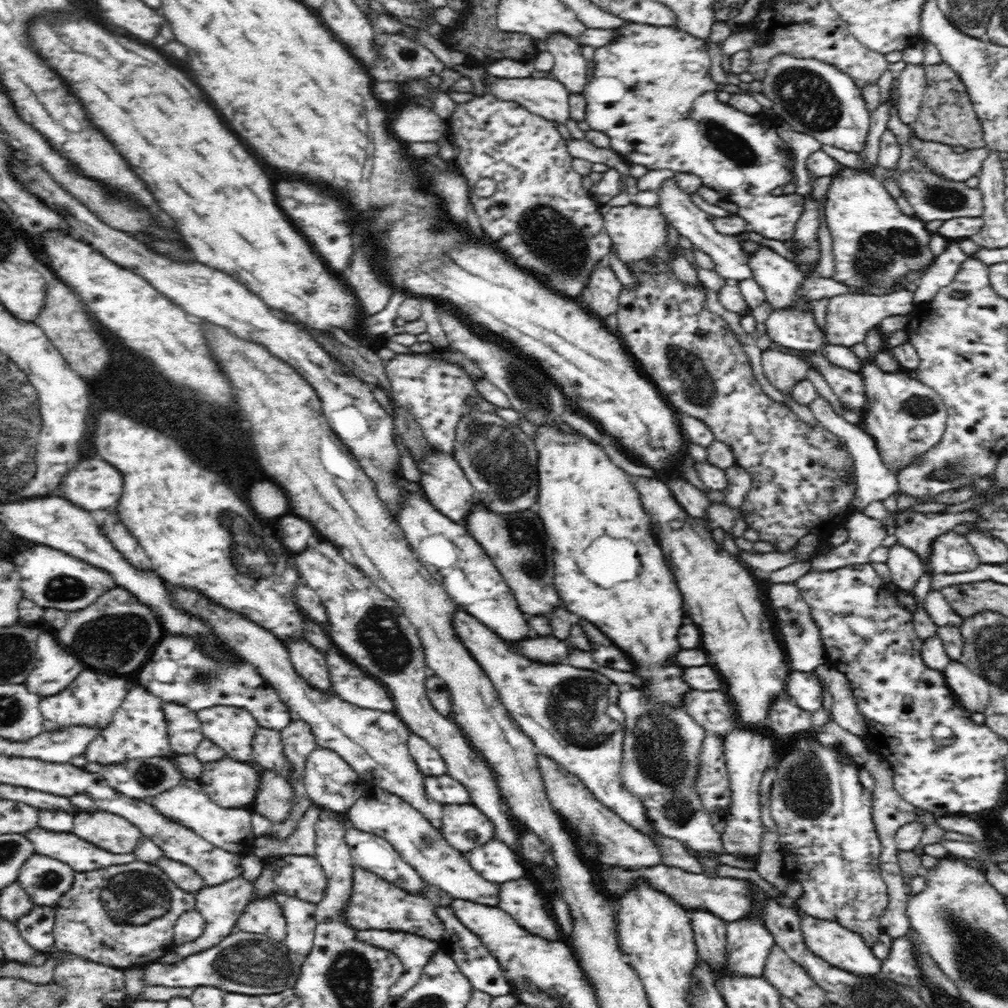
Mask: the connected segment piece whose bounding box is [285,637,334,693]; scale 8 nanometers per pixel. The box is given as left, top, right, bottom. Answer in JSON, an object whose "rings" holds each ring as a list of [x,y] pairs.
{"rings":[[[292,637],[285,642],[285,647],[288,649],[296,672],[308,681],[310,686],[334,693],[333,684],[329,679],[329,667],[322,651],[318,651],[304,638]]]}

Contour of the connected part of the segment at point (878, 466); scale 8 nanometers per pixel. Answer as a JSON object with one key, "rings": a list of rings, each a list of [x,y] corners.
{"rings":[[[819,395],[808,407],[814,413],[815,419],[820,425],[824,426],[827,431],[844,439],[847,449],[853,457],[855,465],[855,480],[857,481],[857,490],[854,492],[854,496],[852,496],[854,497],[854,500],[852,500],[854,512],[862,513],[868,504],[886,500],[888,496],[892,496],[892,494],[899,492],[897,472],[893,472],[892,469],[889,469],[882,463],[872,436],[866,431],[862,431],[857,424],[852,424],[838,415],[838,413],[832,409],[832,405],[828,403],[828,400]]]}

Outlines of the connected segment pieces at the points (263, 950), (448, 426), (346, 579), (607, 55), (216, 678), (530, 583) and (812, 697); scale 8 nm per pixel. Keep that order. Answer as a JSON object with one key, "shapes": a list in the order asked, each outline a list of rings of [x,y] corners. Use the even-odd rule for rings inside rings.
{"shapes":[[[[234,930],[216,947],[209,948],[181,959],[176,963],[162,965],[150,963],[144,967],[143,981],[146,987],[169,988],[213,987],[227,993],[261,997],[264,994],[286,994],[295,986],[306,957],[292,954],[285,942],[274,943],[264,934],[238,932]]],[[[412,353],[396,354],[383,363],[383,367],[390,381],[391,398],[395,400],[395,404],[413,416],[430,445],[442,453],[452,455],[455,452],[456,426],[468,412],[494,412],[494,405],[476,391],[477,379],[470,377],[458,363],[444,361],[438,355],[434,357],[426,353]],[[472,396],[476,396],[478,401],[471,406],[466,398]]],[[[328,542],[296,554],[294,566],[298,568],[304,584],[316,590],[316,594],[322,598],[322,604],[328,612],[328,626],[324,628],[328,628],[326,632],[332,642],[344,650],[344,656],[358,666],[364,666],[372,679],[387,688],[394,703],[394,713],[406,723],[412,734],[420,736],[438,750],[446,763],[446,774],[464,783],[472,804],[494,823],[493,838],[502,841],[519,855],[521,846],[508,822],[508,806],[504,803],[493,771],[453,719],[441,715],[427,697],[423,646],[420,646],[417,630],[407,617],[404,618],[402,608],[380,591],[358,567],[348,564]]],[[[628,23],[617,29],[616,38],[609,44],[600,46],[594,50],[592,58],[592,66],[590,66],[589,83],[586,84],[585,89],[581,92],[583,98],[586,100],[586,118],[592,130],[602,132],[608,135],[610,146],[609,148],[622,155],[623,158],[630,163],[645,166],[648,170],[673,170],[674,172],[686,172],[686,174],[696,174],[698,178],[703,181],[703,186],[708,186],[712,190],[716,190],[719,198],[722,201],[734,202],[742,212],[737,214],[746,218],[746,210],[750,208],[751,202],[758,200],[758,196],[766,196],[770,194],[774,188],[782,188],[790,182],[794,182],[795,171],[790,171],[786,167],[786,162],[792,156],[789,144],[780,138],[777,130],[772,128],[770,124],[764,122],[764,116],[753,115],[749,116],[744,112],[732,108],[728,103],[723,104],[718,101],[716,96],[716,85],[712,77],[710,77],[710,56],[708,55],[709,46],[706,41],[698,39],[677,27],[656,27],[651,24],[636,24]]],[[[163,636],[149,660],[135,674],[134,679],[140,680],[148,692],[163,702],[183,704],[195,713],[212,706],[245,708],[259,726],[280,732],[292,721],[289,708],[255,666],[244,661],[216,661],[212,655],[202,651],[194,637]]],[[[476,503],[474,510],[464,521],[470,534],[478,541],[484,552],[492,559],[512,595],[517,600],[519,610],[528,616],[544,615],[549,618],[554,607],[563,606],[559,594],[552,586],[554,582],[554,560],[544,532],[542,520],[530,510],[514,514],[496,514]]],[[[791,671],[785,684],[785,693],[802,710],[812,712],[822,708],[822,684],[812,672]]]]}

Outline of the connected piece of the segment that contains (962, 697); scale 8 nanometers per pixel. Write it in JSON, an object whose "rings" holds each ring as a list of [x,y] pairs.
{"rings":[[[951,660],[943,670],[943,675],[964,709],[973,713],[983,713],[986,710],[990,700],[990,689],[986,680],[959,660]]]}

